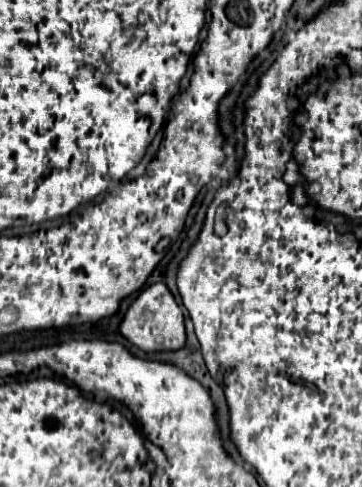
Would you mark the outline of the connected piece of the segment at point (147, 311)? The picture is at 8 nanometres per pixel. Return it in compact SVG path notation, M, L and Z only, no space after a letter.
M154 283L148 289L144 289L130 309L126 311L120 333L138 349L146 353L160 353L160 351L178 351L186 345L186 333L184 333L184 315L180 305L176 303L174 295L166 287L166 283Z

